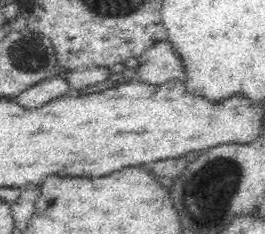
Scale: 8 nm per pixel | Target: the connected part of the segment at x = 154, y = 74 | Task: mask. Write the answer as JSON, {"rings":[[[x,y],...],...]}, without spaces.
{"rings":[[[167,39],[142,52],[137,60],[134,81],[159,86],[167,81],[182,80],[185,77],[182,58],[173,50]]]}

